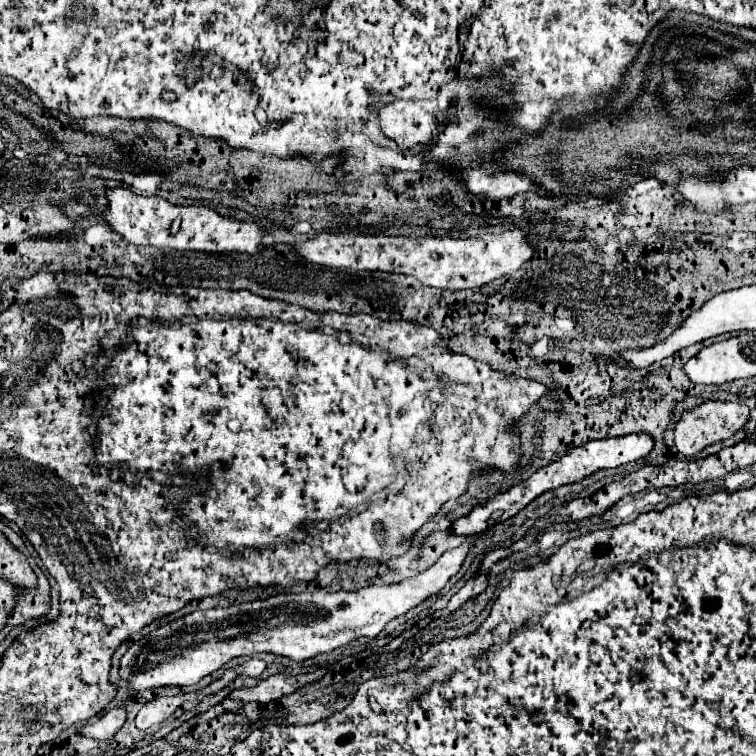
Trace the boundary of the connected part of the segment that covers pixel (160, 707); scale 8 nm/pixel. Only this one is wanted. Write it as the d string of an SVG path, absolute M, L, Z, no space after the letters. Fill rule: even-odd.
M185 695L185 697L157 697L157 699L145 703L145 705L141 707L141 711L137 713L137 719L135 719L137 729L147 731L149 727L163 723L163 721L169 719L179 707L183 707L189 697L191 697L191 695Z

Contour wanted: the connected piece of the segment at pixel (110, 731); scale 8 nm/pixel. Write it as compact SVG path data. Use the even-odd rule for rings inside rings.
M117 707L117 709L109 711L107 715L99 717L97 721L91 721L85 727L81 727L79 733L85 737L95 737L95 739L103 741L103 739L111 739L121 729L123 723L125 723L125 711L121 707Z

